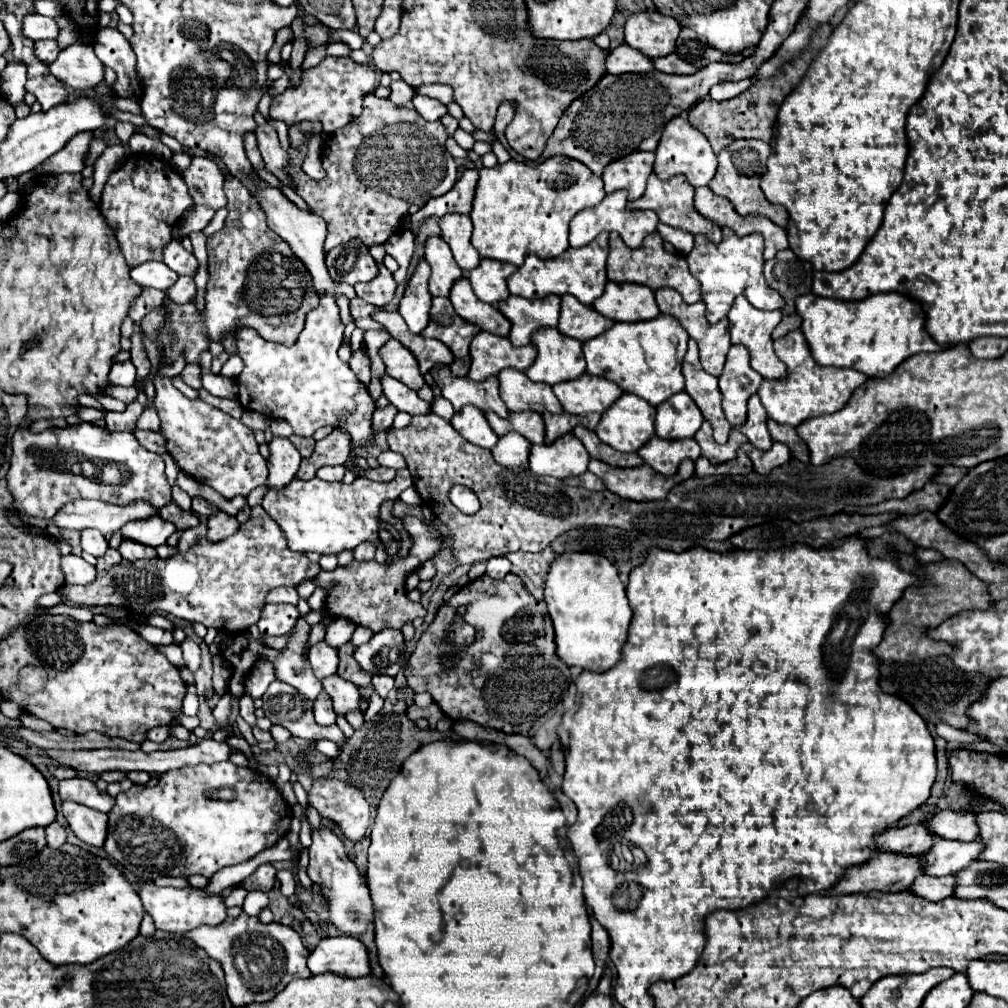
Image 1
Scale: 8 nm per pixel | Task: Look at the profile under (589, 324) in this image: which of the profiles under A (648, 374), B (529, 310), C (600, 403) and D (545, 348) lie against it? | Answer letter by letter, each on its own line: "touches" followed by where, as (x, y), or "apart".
A: touches (599, 334)
B: touches (559, 311)
C: apart
D: touches (568, 335)

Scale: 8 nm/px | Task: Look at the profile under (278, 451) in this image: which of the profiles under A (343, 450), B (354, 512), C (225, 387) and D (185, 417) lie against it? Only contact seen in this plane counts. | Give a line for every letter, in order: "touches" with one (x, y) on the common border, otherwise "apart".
A: touches (298, 467)
B: touches (284, 487)
C: apart
D: touches (268, 472)

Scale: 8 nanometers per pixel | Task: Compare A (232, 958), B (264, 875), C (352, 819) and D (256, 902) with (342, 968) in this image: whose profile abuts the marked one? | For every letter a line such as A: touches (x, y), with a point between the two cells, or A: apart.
A: touches (307, 964)
B: apart
C: apart
D: apart

